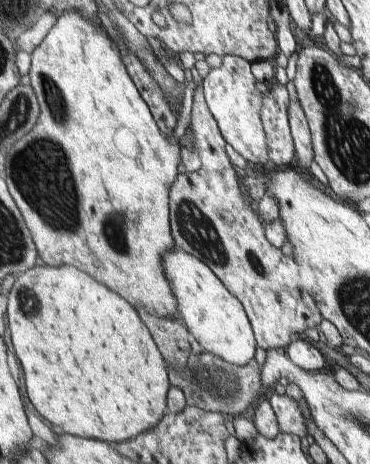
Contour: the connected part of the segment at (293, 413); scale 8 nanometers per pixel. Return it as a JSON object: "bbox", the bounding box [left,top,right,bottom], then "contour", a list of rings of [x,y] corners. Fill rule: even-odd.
{"bbox":[269,394,306,438],"contour":[[[273,394],[269,398],[281,433],[303,438],[306,436],[306,422],[298,404],[287,394]]]}

